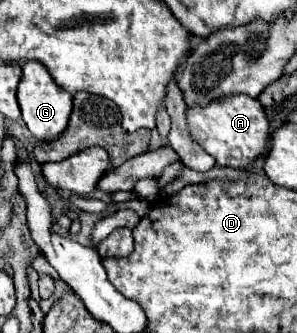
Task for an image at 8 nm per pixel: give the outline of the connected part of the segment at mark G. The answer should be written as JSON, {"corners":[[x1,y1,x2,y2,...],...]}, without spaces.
{"corners":[[24,61,18,83,18,103,22,109,22,119,36,139,56,139,56,135,60,135,68,123,68,115,72,111,72,93,60,89,44,65,38,61]]}

